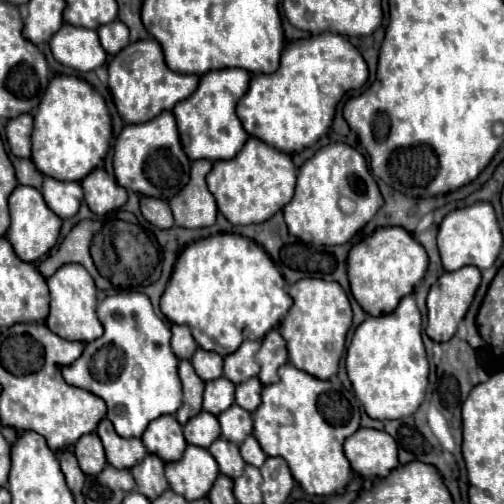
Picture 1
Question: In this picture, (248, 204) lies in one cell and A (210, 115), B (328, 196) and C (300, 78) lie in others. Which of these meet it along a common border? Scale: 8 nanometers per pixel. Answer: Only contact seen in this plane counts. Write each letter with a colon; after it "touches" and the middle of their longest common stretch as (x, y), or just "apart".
A: touches (236, 155)
B: touches (293, 192)
C: touches (269, 145)

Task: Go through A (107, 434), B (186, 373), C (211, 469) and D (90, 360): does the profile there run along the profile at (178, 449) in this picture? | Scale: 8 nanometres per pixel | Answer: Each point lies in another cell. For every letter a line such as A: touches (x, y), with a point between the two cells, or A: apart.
A: touches (144, 445)
B: touches (178, 421)
C: touches (178, 459)
D: touches (155, 419)

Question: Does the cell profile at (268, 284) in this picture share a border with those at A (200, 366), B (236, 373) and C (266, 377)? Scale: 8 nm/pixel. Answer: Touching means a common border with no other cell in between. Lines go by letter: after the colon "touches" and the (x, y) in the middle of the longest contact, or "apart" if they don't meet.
A: touches (211, 351)
B: touches (240, 345)
C: touches (267, 332)

